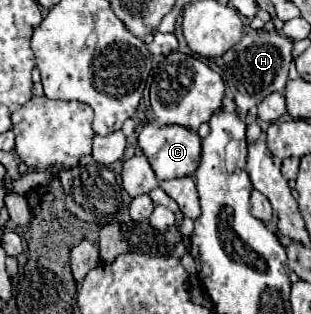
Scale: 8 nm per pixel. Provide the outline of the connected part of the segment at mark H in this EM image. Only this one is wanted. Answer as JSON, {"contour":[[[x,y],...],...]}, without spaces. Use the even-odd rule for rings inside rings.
{"contour":[[[264,29],[260,31],[246,31],[242,41],[238,45],[234,45],[228,53],[224,53],[220,57],[220,65],[224,71],[224,79],[228,89],[234,93],[234,101],[236,101],[236,111],[242,119],[246,119],[248,111],[252,107],[256,107],[264,97],[268,97],[274,91],[282,91],[286,81],[288,81],[288,69],[292,63],[292,49],[294,43],[290,37],[268,33]]]}

